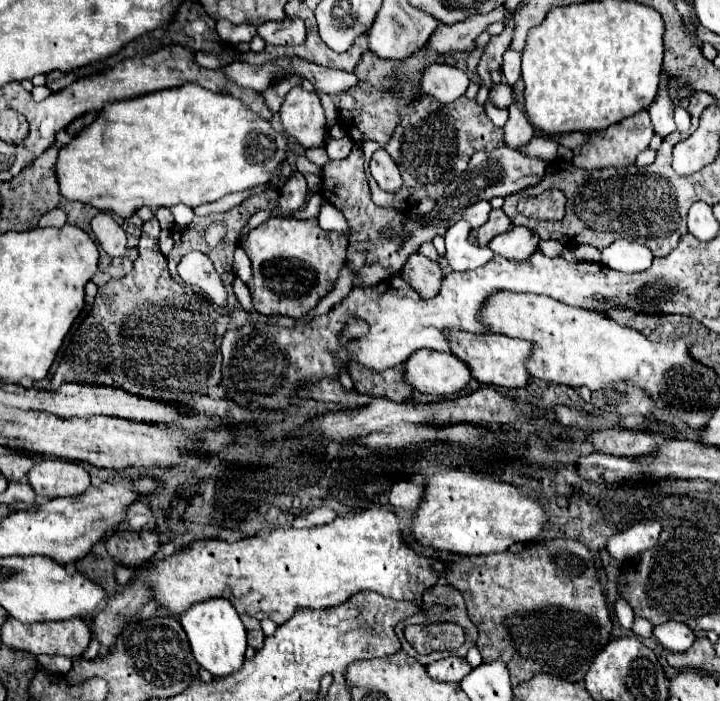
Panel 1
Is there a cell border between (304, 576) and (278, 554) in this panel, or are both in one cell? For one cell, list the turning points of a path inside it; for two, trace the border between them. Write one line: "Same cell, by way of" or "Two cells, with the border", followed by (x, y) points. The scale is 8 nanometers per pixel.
Same cell, by way of (286, 554)

